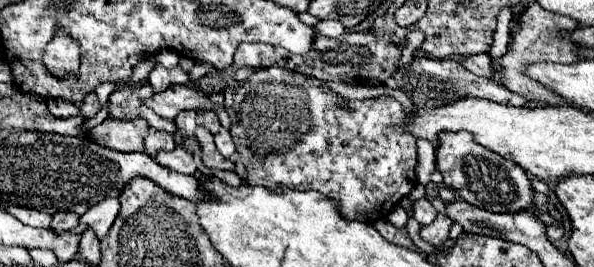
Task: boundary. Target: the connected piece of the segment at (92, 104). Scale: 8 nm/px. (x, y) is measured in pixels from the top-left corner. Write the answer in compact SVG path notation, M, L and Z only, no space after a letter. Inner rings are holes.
M90 93L90 95L86 95L86 97L84 97L84 105L80 107L80 111L82 111L84 119L92 119L92 117L96 117L100 109L102 109L102 105L98 103L98 99L96 99L96 93Z

